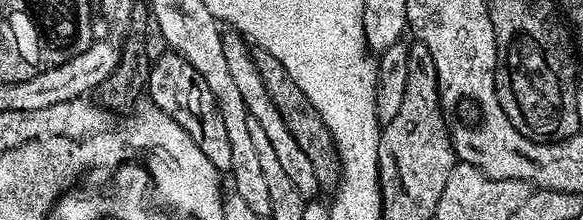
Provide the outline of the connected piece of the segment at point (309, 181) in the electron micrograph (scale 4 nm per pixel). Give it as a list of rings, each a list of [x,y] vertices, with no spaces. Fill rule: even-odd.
[[[239,34],[225,35],[222,50],[226,50],[226,63],[230,69],[230,75],[234,77],[234,82],[237,84],[239,92],[242,93],[242,102],[246,102],[249,116],[258,122],[258,126],[262,126],[262,130],[274,146],[280,165],[285,168],[287,176],[294,181],[294,187],[297,188],[298,194],[302,194],[305,198],[319,197],[322,191],[317,175],[314,174],[313,164],[306,158],[305,151],[294,140],[294,134],[290,134],[282,114],[278,112],[278,106],[274,106],[270,94],[266,92],[266,82],[262,82],[262,74],[258,72],[256,57],[249,41]]]

